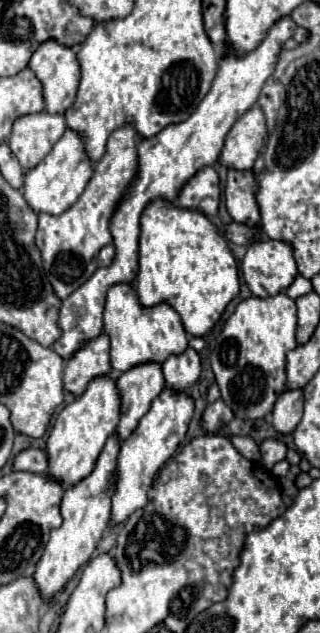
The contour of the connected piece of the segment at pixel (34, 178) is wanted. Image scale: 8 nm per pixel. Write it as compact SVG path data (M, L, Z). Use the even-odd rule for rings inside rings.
M67 128L65 134L53 146L53 150L47 154L47 158L43 158L43 162L39 162L35 168L31 168L25 174L23 196L25 196L27 204L37 214L39 212L61 214L61 212L65 212L69 206L73 206L77 202L77 198L85 190L91 176L93 176L93 162L85 152L83 134L79 134L77 130Z

